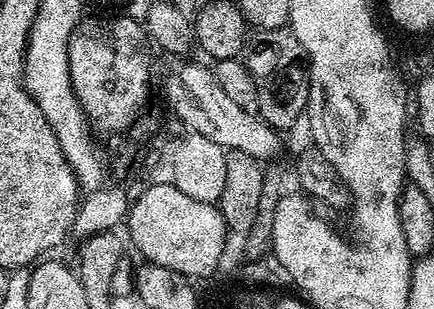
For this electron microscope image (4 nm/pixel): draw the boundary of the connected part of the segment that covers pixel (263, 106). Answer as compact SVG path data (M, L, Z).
M291 29L252 30L245 37L242 61L256 89L256 110L259 117L277 132L285 132L305 117L308 109L308 67L302 44Z

